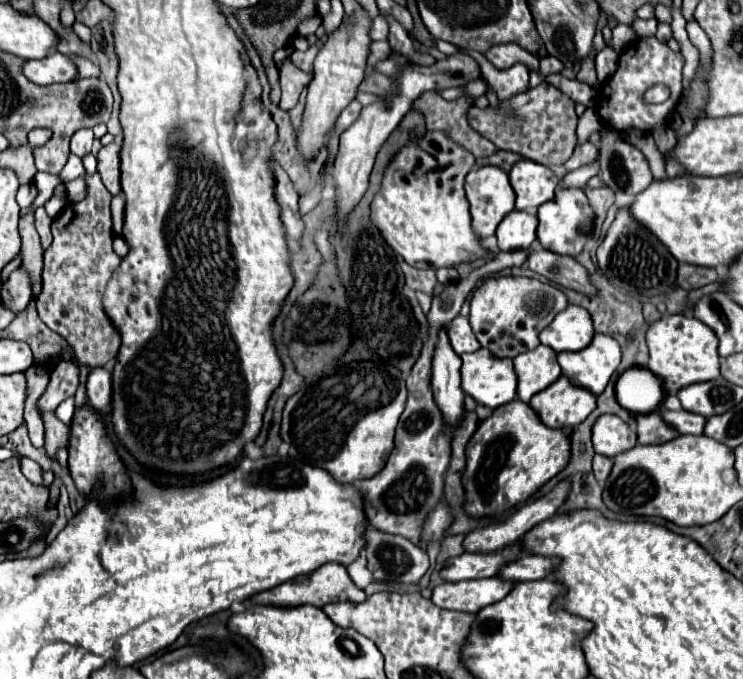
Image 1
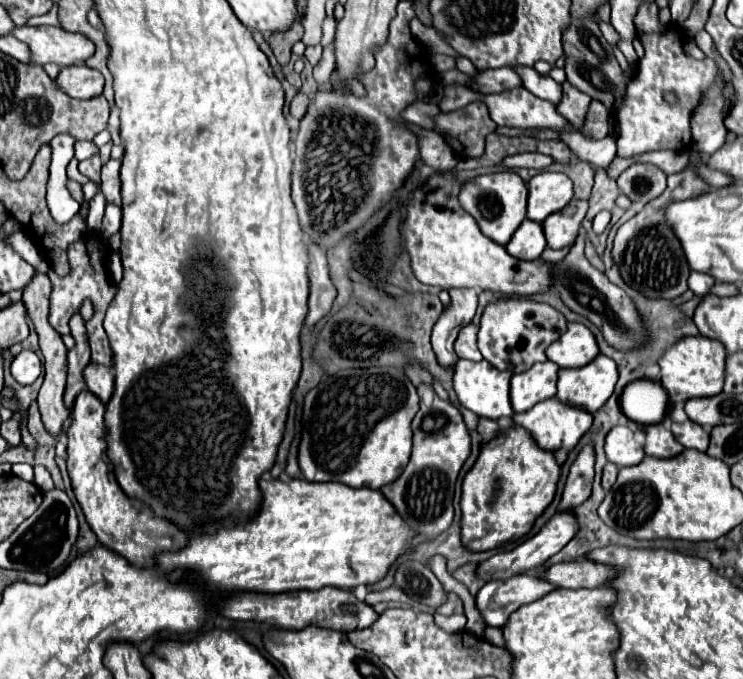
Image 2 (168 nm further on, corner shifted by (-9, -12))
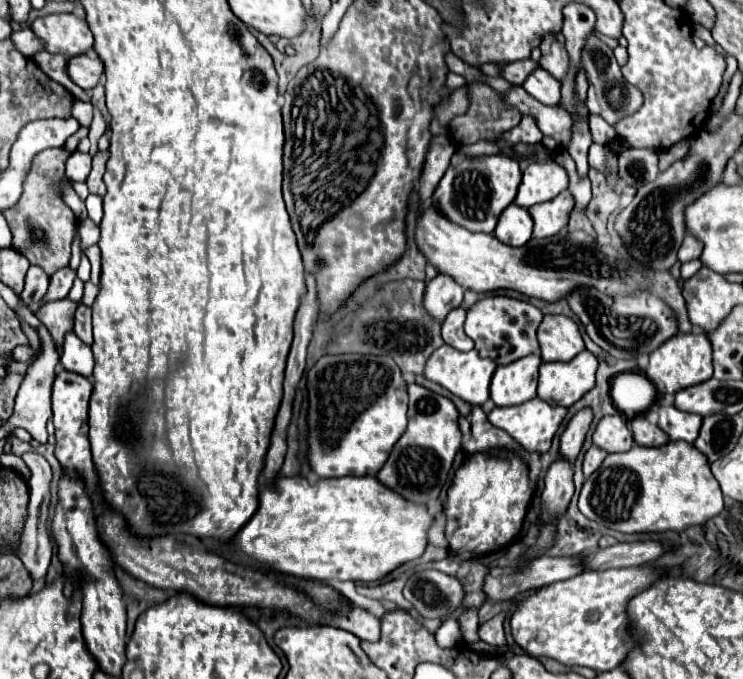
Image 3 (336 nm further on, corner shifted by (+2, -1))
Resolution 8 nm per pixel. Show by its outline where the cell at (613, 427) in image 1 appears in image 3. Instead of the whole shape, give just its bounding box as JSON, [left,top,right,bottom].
[592,413,634,453]

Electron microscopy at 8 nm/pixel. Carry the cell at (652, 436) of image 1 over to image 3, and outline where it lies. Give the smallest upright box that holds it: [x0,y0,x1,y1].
[630,414,670,447]

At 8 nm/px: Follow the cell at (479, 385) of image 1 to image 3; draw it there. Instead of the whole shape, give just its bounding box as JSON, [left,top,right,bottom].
[424,345,496,405]

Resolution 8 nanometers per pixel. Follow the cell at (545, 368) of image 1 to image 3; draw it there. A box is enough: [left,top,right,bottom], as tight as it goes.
[490,355,540,405]

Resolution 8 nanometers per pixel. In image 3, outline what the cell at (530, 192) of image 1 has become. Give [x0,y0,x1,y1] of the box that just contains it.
[516,159,568,207]

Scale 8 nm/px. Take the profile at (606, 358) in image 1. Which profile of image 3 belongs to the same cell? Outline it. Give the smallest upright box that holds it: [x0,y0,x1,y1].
[538,351,598,407]

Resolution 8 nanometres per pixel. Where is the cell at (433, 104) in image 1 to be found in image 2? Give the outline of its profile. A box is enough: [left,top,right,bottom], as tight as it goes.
[433,100,497,158]

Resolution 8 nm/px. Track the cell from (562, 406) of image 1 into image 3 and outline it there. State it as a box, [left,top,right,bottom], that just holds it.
[488,399,566,453]

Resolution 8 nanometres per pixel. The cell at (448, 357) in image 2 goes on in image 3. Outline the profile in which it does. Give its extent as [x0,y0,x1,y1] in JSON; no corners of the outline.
[424,273,464,321]

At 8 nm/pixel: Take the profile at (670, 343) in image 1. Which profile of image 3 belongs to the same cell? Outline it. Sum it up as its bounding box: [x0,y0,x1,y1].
[646,333,712,395]

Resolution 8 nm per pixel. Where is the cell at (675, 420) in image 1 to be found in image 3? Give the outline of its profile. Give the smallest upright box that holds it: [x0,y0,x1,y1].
[658,407,702,443]

